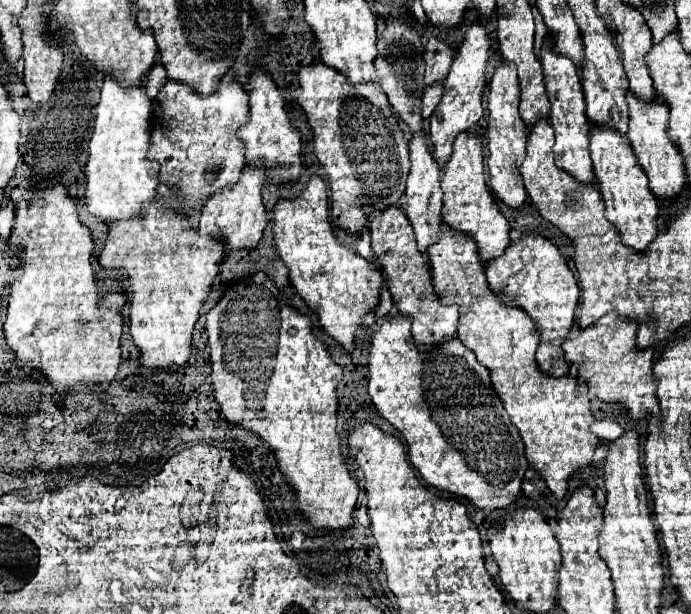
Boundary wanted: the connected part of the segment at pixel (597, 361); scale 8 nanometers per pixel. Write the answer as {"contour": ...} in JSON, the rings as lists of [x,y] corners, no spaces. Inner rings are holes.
{"contour":[[[617,310],[605,314],[599,318],[597,324],[587,326],[587,330],[581,330],[581,326],[573,326],[565,344],[565,360],[579,364],[579,382],[589,382],[597,386],[597,396],[603,402],[621,402],[625,412],[631,418],[643,418],[647,414],[659,414],[659,402],[655,396],[657,378],[653,376],[653,356],[655,348],[637,348],[635,336],[637,336],[639,324],[637,320],[621,318]]]}

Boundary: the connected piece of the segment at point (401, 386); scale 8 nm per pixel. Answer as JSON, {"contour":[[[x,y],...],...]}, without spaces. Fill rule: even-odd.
{"contour":[[[403,314],[381,316],[377,320],[377,330],[371,334],[371,346],[369,346],[369,396],[371,396],[373,404],[375,404],[375,408],[379,410],[379,414],[383,418],[387,418],[391,422],[391,426],[397,428],[403,434],[403,438],[407,440],[409,460],[419,470],[421,478],[427,484],[431,484],[431,486],[435,486],[439,490],[469,498],[475,506],[483,508],[485,512],[491,512],[495,508],[507,508],[509,504],[513,504],[517,500],[517,496],[521,492],[523,474],[525,474],[525,470],[529,466],[527,458],[525,458],[525,450],[523,450],[525,446],[523,446],[523,440],[519,436],[519,430],[511,424],[509,414],[505,412],[501,398],[493,390],[491,378],[489,378],[489,370],[477,362],[475,354],[469,348],[465,348],[465,350],[431,350],[431,348],[437,348],[437,346],[429,346],[429,344],[421,344],[419,346],[419,344],[415,344],[415,340],[411,336],[411,318],[409,316],[403,316]]]}

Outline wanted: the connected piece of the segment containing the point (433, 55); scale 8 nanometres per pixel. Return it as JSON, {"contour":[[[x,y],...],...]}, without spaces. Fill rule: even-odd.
{"contour":[[[429,38],[427,50],[425,50],[425,62],[427,62],[427,84],[437,82],[439,78],[443,80],[449,72],[451,60],[453,60],[453,46],[445,40],[439,38]]]}

